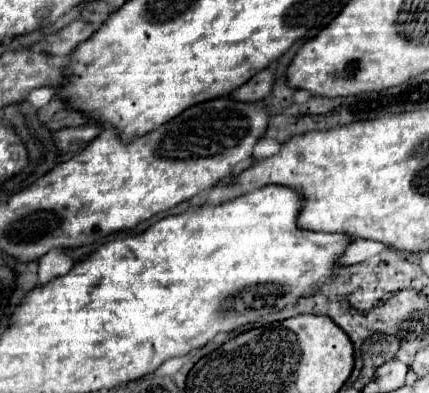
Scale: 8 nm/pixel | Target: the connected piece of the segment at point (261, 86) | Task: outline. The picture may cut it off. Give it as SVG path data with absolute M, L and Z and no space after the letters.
M263 70L257 72L247 84L237 88L233 94L229 94L229 98L235 102L257 102L269 96L271 86L273 86L273 70Z

